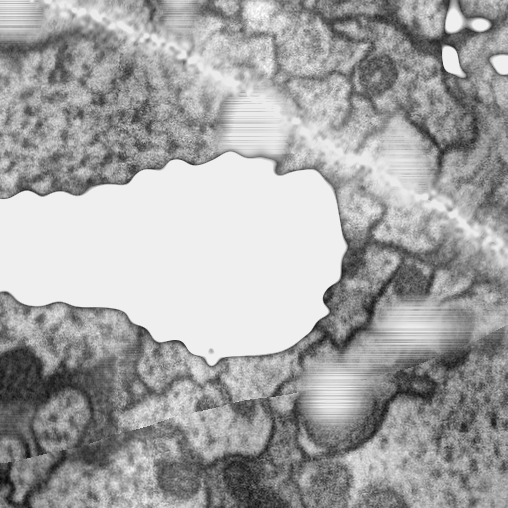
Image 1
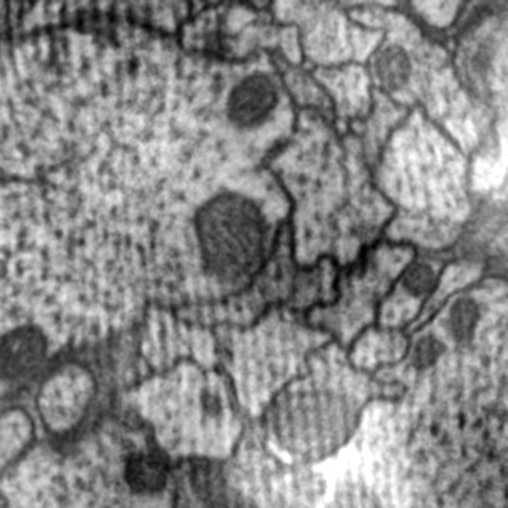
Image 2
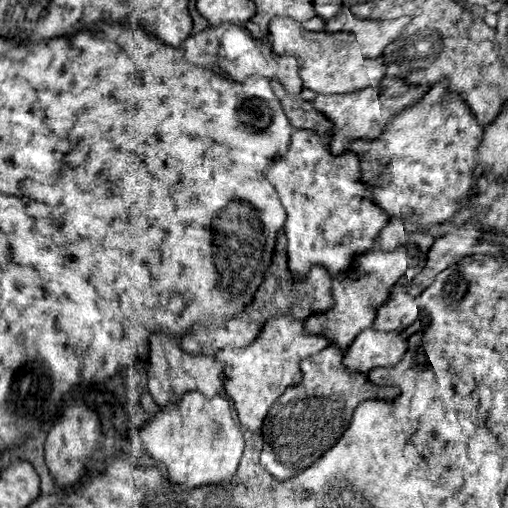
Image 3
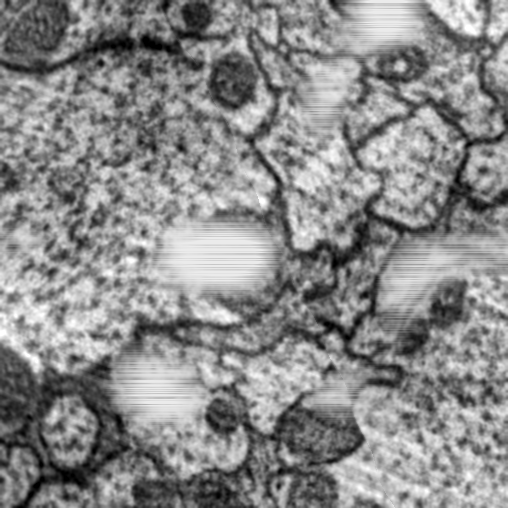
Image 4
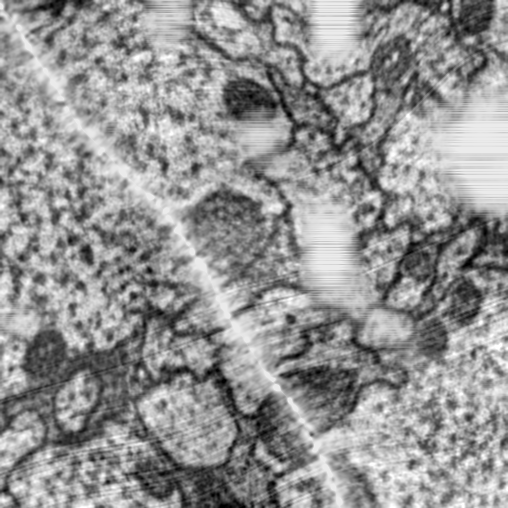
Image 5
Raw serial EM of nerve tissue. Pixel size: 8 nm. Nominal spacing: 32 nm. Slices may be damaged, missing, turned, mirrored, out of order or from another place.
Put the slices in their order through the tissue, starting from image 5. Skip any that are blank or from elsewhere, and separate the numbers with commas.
5, 3, 2, 1, 4

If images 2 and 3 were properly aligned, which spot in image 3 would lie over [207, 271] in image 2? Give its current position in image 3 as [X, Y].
[213, 293]

